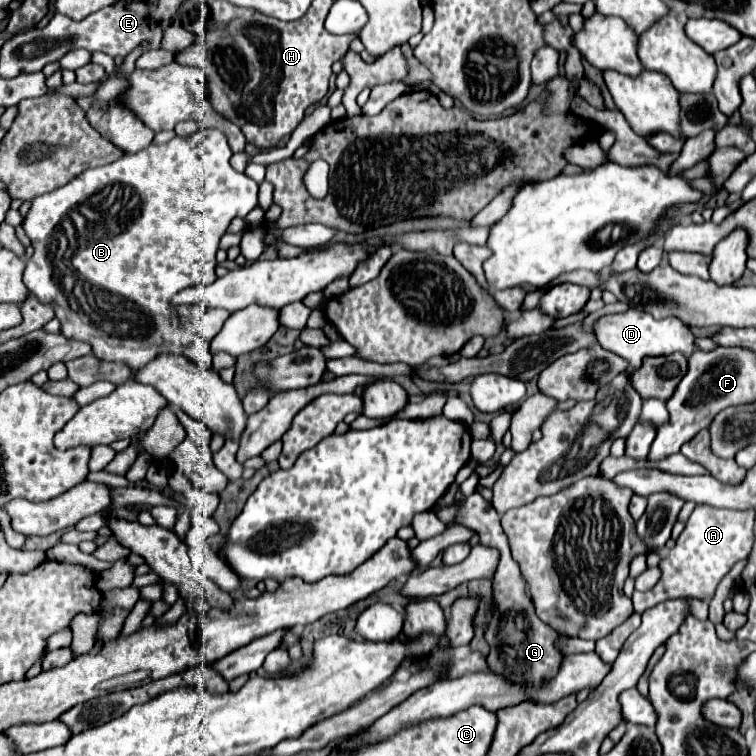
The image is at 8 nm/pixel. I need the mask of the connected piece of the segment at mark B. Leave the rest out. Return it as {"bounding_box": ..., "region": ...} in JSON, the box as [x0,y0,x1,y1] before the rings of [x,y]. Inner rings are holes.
{"bounding_box":[22,130,258,370],"region":[[[198,130],[196,134],[192,134],[188,138],[174,136],[170,142],[166,142],[162,146],[152,144],[150,148],[146,148],[142,152],[124,154],[114,164],[88,168],[80,176],[76,176],[72,182],[68,182],[66,186],[30,200],[30,210],[22,222],[22,228],[26,230],[26,236],[30,238],[30,242],[34,246],[34,254],[26,262],[24,282],[26,282],[26,288],[30,290],[30,294],[34,294],[36,298],[42,298],[42,302],[50,302],[50,306],[54,306],[54,314],[60,320],[60,334],[64,334],[70,340],[88,342],[92,346],[92,354],[100,360],[126,362],[134,370],[138,370],[138,366],[146,366],[146,362],[152,362],[154,358],[158,358],[158,354],[178,354],[202,368],[208,368],[208,370],[212,368],[210,342],[212,342],[214,334],[218,334],[218,330],[222,330],[230,312],[222,309],[200,308],[196,305],[186,306],[186,308],[170,308],[170,296],[174,296],[182,288],[210,284],[216,280],[216,274],[214,274],[216,250],[218,250],[218,242],[220,242],[222,234],[226,232],[232,218],[236,218],[236,216],[246,218],[246,214],[258,204],[258,184],[252,178],[248,178],[246,174],[236,172],[230,166],[230,156],[232,156],[232,150],[228,146],[226,136],[220,130]]]}

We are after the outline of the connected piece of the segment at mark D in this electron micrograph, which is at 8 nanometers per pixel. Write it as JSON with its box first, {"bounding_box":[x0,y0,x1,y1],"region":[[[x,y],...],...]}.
{"bounding_box":[596,310,698,368],"region":[[[628,310],[624,314],[602,316],[596,322],[596,336],[602,348],[628,360],[632,368],[638,368],[642,364],[642,358],[646,356],[666,356],[674,352],[682,352],[690,356],[694,354],[694,350],[698,350],[694,344],[694,334],[684,322],[680,322],[678,318],[656,320],[648,312],[642,312],[642,310]]]}

